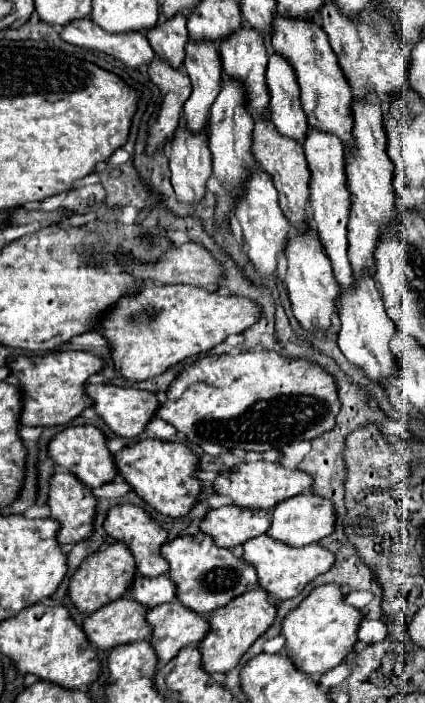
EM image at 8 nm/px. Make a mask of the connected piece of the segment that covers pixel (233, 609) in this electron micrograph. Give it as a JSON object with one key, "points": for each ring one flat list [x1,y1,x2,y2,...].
{"points":[[263,588,245,592,241,598,233,598,233,602,229,602,223,608,217,608,215,612,211,612,209,622,211,622,211,630,205,636,205,640,199,644,201,646,201,654,203,654,203,670,207,670,209,674,213,672,229,672,235,666,239,666,243,654,249,650,249,646,263,636,277,614,277,606,275,602,269,600,269,594]]}

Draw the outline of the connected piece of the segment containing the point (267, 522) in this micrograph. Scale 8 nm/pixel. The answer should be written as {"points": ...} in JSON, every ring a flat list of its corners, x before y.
{"points":[[223,506,209,510,201,522,201,530,211,534,223,548,235,548,269,530,273,522,271,510,249,510,241,506]]}

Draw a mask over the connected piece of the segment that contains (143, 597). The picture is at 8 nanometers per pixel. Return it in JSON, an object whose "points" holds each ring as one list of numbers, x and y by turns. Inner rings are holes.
{"points":[[167,574,157,578,135,578,131,586,131,598,147,608,173,602,175,596,177,596,177,586,173,586,173,580]]}

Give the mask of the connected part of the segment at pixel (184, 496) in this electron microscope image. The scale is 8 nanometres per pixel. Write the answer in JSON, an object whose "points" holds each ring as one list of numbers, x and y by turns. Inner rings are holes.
{"points":[[141,440,117,452,115,462,119,474,127,480,127,484,133,486,135,494,139,494,147,504,151,504,157,512,165,516,183,518,199,500,201,482,195,476,195,472,199,470,199,456,181,442]]}

